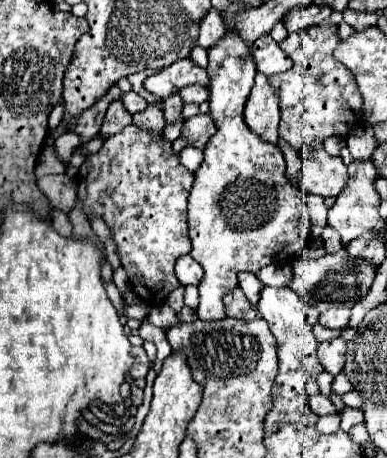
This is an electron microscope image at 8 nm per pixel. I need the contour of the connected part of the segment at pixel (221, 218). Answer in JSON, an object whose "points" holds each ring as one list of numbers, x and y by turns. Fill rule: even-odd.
{"points":[[226,29,226,37,218,41,218,45,208,51,208,75,210,75,210,117,216,123,216,133,204,147,204,159,200,167,194,171,194,185,188,197,188,227,192,239,192,259,198,261,204,269,204,279,198,285,200,305,198,317,204,321,224,319,224,303,222,297,236,287,236,275,240,271,260,271,262,267,274,263,274,257,280,251,280,263,288,261,290,257,300,257,304,247,310,241,310,213,306,207,304,193,292,187,286,177,286,161,282,151,276,145,268,145,260,141,246,125,244,125,244,105,248,101,248,93,254,85,256,65,252,61,250,49,246,43]]}

